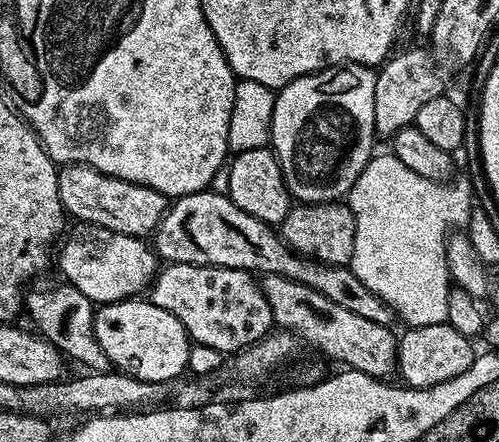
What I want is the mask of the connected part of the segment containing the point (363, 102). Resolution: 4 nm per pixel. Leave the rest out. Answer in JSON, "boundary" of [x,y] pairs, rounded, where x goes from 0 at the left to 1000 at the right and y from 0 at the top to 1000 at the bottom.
{"boundary":[[[693,143],[689,147],[661,147],[649,161],[633,161],[621,170],[609,170],[597,179],[587,179],[573,197],[561,199],[553,208],[551,256],[543,256],[543,301],[539,303],[539,324],[543,339],[553,351],[563,389],[571,403],[571,416],[579,430],[581,443],[595,459],[673,459],[689,452],[697,443],[701,428],[719,410],[727,382],[737,373],[741,360],[752,348],[747,335],[747,314],[756,305],[752,292],[752,183],[756,181],[756,161],[743,152],[729,152],[723,143]]]}

